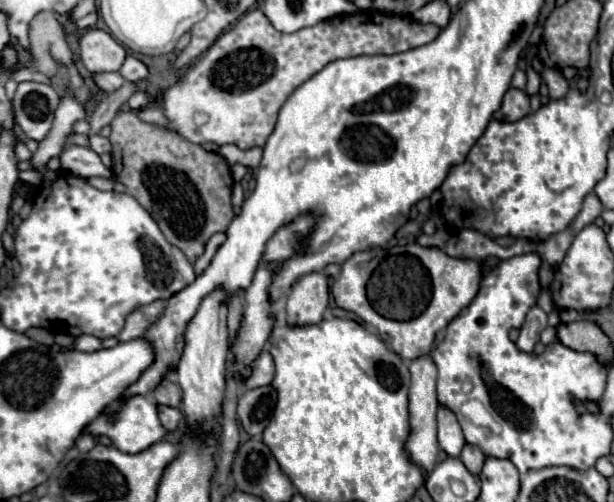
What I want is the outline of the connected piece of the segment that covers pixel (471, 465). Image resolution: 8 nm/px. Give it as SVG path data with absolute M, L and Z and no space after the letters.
M466 445L466 447L462 449L460 461L466 465L466 469L468 469L472 475L480 475L480 471L482 471L482 467L484 467L484 461L486 461L486 455L484 455L476 445Z

